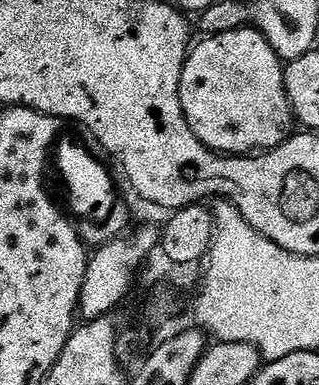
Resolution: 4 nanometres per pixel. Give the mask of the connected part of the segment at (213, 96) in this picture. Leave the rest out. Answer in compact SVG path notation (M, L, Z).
M244 27L227 31L224 34L206 36L201 41L203 42L201 42L200 45L198 42L198 44L192 48L191 52L187 54L187 62L181 71L181 87L179 88L181 111L193 131L193 135L197 139L201 139L201 143L206 149L211 149L214 153L220 155L255 155L260 151L270 151L275 149L278 145L285 144L296 132L297 122L295 120L295 113L291 109L289 99L285 95L285 83L283 82L284 62L274 53L274 49L266 41L265 35L259 33L258 30L252 27Z

